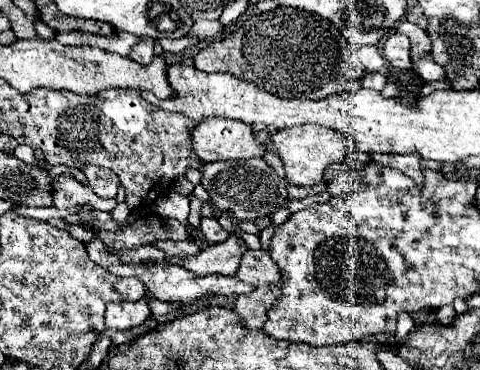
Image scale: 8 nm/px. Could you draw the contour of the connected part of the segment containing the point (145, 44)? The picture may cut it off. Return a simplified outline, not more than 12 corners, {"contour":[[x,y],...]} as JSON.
{"contour":[[143,37],[129,59],[147,65],[153,59],[153,39]]}

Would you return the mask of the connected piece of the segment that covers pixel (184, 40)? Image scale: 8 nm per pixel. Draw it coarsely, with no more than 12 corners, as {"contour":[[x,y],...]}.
{"contour":[[197,37],[163,38],[157,42],[167,53],[181,53],[199,45]]}

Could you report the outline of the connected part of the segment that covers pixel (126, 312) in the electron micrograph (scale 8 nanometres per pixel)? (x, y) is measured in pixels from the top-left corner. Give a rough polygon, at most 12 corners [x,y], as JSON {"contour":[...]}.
{"contour":[[145,299],[107,303],[105,327],[131,329],[151,315]]}

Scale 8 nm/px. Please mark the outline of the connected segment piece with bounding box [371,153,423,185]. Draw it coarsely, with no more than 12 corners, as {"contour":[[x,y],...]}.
{"contour":[[373,153],[373,161],[395,167],[423,185],[419,153]]}

